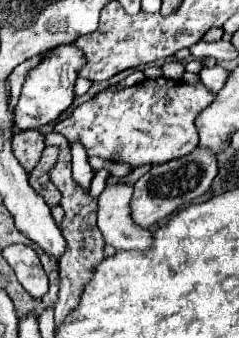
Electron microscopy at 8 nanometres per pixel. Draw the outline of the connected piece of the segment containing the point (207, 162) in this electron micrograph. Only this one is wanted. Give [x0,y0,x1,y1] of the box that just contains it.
[130,148,218,230]

